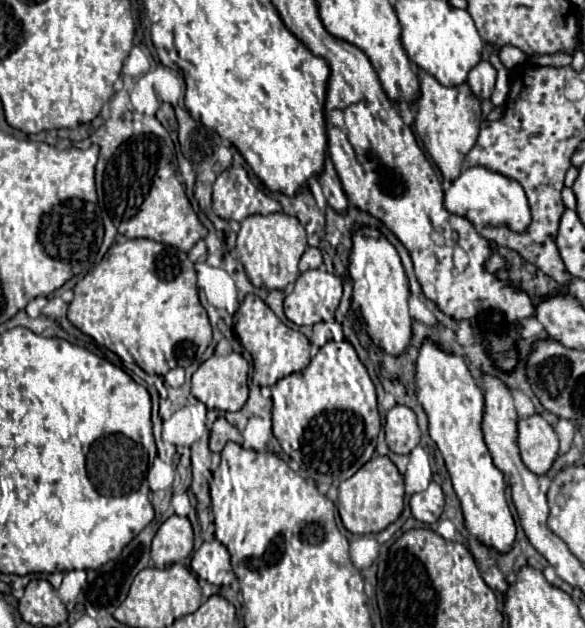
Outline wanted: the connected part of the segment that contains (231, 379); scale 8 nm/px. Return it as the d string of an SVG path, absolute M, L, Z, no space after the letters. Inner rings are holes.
M228 354L228 356L210 356L192 376L192 394L206 404L208 408L216 408L222 412L236 412L248 400L248 362L242 354Z

